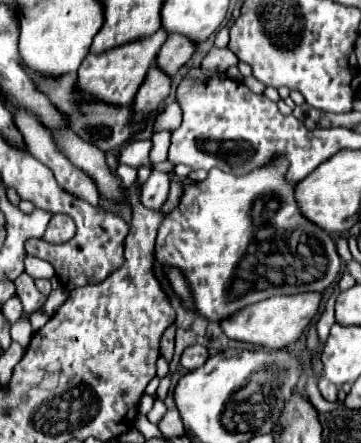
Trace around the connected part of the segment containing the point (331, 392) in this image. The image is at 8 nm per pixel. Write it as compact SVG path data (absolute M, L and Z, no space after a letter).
M324 376L320 378L320 382L318 382L318 388L320 388L320 392L322 392L322 396L328 400L328 402L336 402L336 398L338 398L338 388L334 386L334 384L330 384Z

